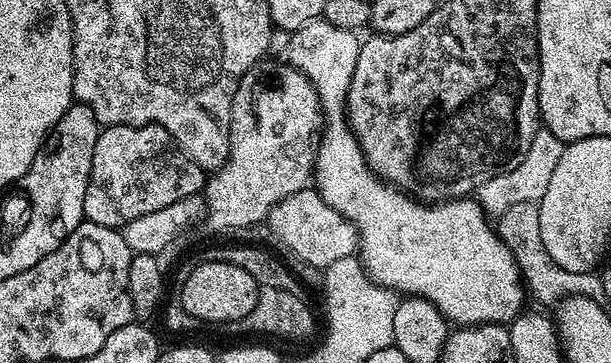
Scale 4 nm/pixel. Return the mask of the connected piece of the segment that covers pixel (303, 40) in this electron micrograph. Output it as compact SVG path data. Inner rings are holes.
M322 19L309 22L286 38L286 60L307 77L315 94L319 96L319 106L323 108L321 136L313 153L314 188L329 207L355 226L359 262L363 265L364 273L378 285L393 289L399 295L423 297L433 303L433 307L437 307L437 311L441 311L448 322L459 327L501 325L514 321L524 308L525 282L509 247L505 247L478 200L465 196L457 197L454 201L424 204L403 190L382 181L367 166L361 147L347 125L349 79L353 79L353 67L361 44L360 38L357 38L355 33L333 27L333 23Z

